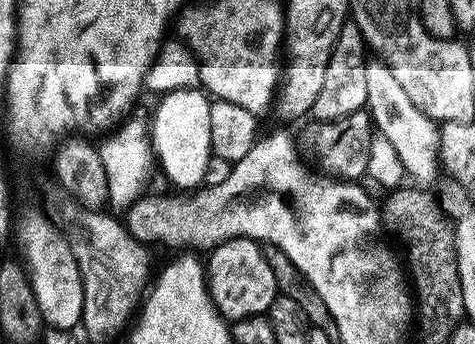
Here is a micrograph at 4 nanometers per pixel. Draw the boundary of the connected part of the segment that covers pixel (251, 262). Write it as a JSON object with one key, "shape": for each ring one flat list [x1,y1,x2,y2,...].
{"shape":[[251,237,224,240,206,257,206,290,213,308,221,317,235,323,244,317,267,314,278,296,276,276,266,263,263,248]]}

